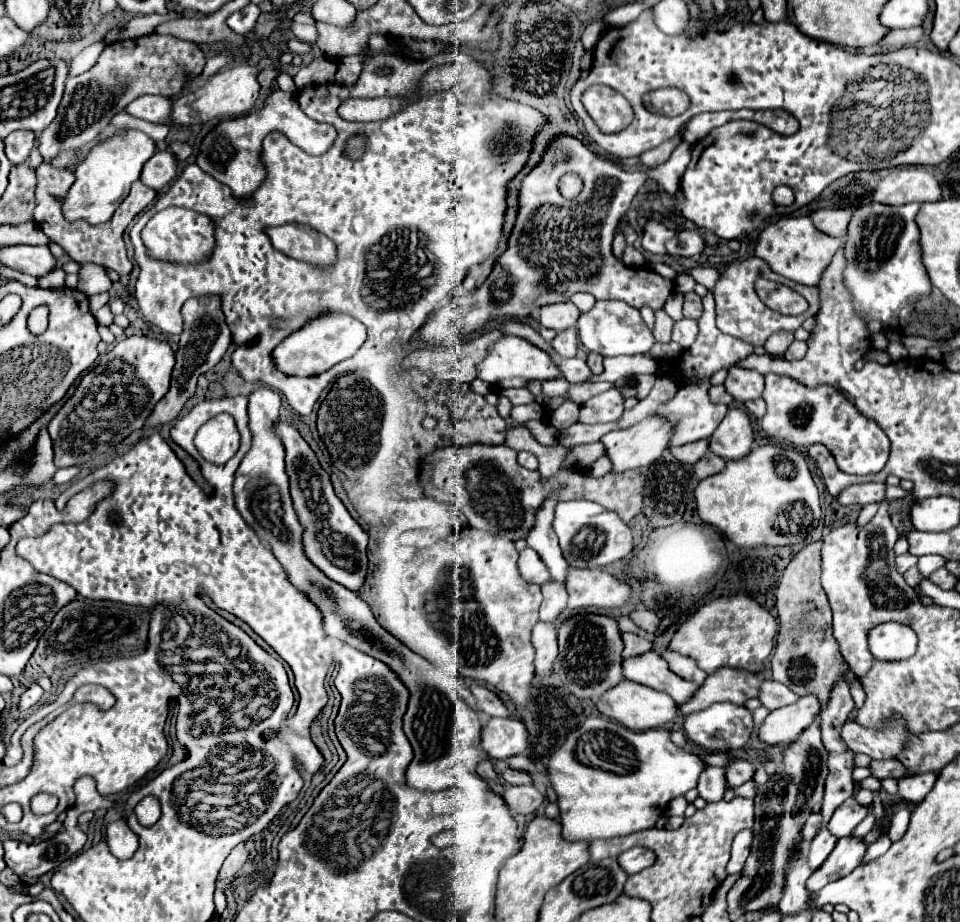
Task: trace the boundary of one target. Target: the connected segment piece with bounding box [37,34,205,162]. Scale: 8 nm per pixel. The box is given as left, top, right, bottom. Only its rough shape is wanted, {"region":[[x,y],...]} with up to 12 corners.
{"region":[[147,34],[65,82],[37,150],[87,146],[143,94],[179,96],[205,56]]}

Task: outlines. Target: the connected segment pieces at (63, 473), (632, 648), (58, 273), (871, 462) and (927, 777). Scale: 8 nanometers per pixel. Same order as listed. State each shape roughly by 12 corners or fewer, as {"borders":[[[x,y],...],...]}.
{"borders":[[[79,466],[57,470],[55,486],[71,482],[81,470]],[[621,632],[623,658],[651,650],[651,642],[633,632]],[[56,267],[47,276],[37,278],[44,289],[65,287],[66,273]],[[767,374],[761,428],[875,474],[889,438],[837,388]],[[923,772],[899,780],[899,796],[919,804],[937,774]]]}

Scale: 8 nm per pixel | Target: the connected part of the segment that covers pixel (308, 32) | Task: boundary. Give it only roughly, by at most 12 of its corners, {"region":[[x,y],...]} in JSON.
{"region":[[291,24],[297,38],[315,44],[317,28],[309,24]]}

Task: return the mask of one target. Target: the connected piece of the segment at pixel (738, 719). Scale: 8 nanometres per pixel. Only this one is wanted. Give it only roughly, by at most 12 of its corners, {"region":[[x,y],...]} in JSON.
{"region":[[713,704],[685,716],[687,738],[735,750],[755,732],[745,706]]}

